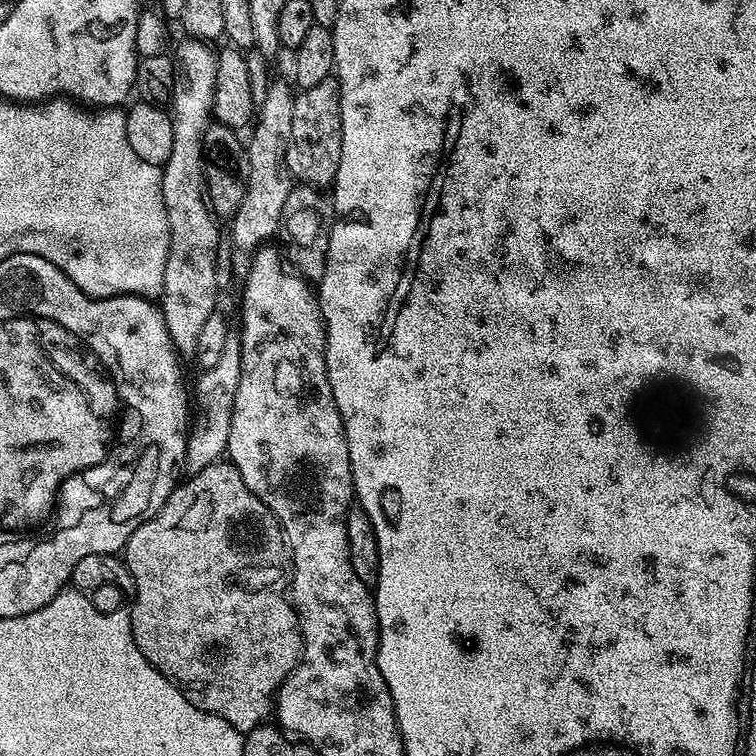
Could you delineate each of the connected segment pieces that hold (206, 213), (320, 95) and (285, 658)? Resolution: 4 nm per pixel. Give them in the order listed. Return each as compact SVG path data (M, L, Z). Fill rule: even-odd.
M184 38L174 48L176 65L176 81L170 105L170 115L174 126L174 150L170 150L170 158L162 166L162 202L166 202L166 218L170 226L170 246L164 271L164 291L158 307L164 313L166 330L170 334L172 344L181 357L195 357L198 346L198 333L202 330L206 318L217 311L216 304L216 259L220 256L220 228L218 217L208 203L204 187L204 135L213 119L214 86L218 78L217 49L211 43L197 38Z
M335 75L322 78L318 86L296 92L294 102L294 122L290 125L290 142L286 150L286 166L288 175L293 181L311 184L324 190L335 181L338 174L338 162L342 158L342 118L340 117L340 80Z
M217 462L206 466L206 470L195 473L191 478L172 489L164 507L156 515L151 516L145 524L138 526L134 534L124 544L122 559L134 578L136 595L130 600L132 618L132 637L142 650L145 658L180 689L186 699L198 710L206 710L234 726L245 734L259 728L269 719L274 708L274 697L280 691L285 678L295 670L302 659L302 637L300 634L300 617L290 599L290 569L292 553L288 550L288 542L284 539L284 530L278 518L264 503L242 482L242 474L230 462Z

